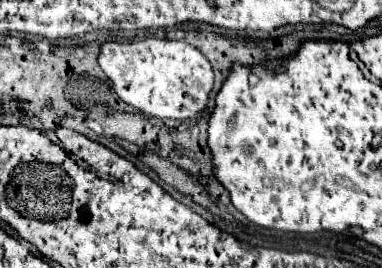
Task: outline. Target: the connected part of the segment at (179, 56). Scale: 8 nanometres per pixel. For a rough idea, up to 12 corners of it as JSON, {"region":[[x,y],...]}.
{"region":[[185,41],[107,42],[115,93],[161,119],[207,107],[213,69]]}

